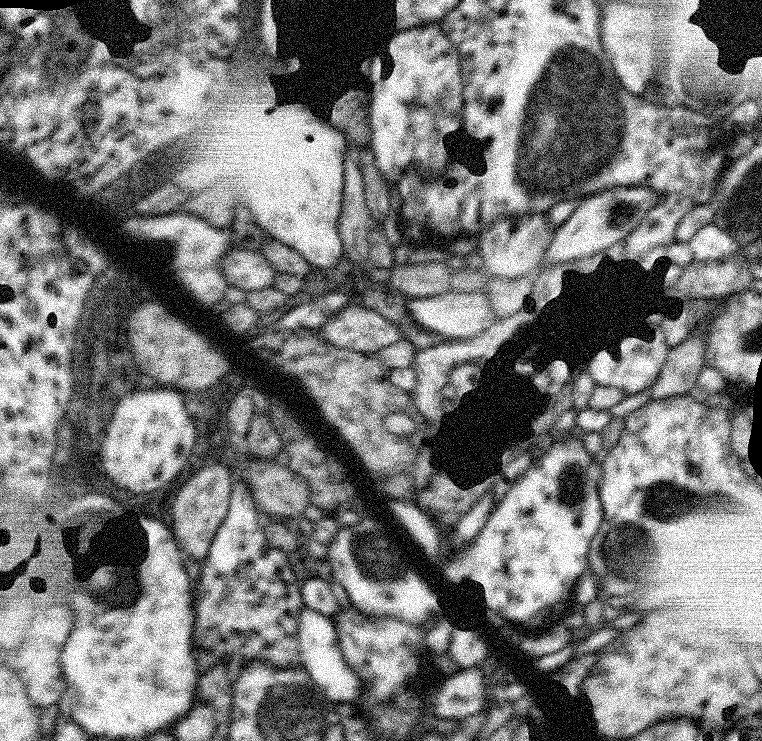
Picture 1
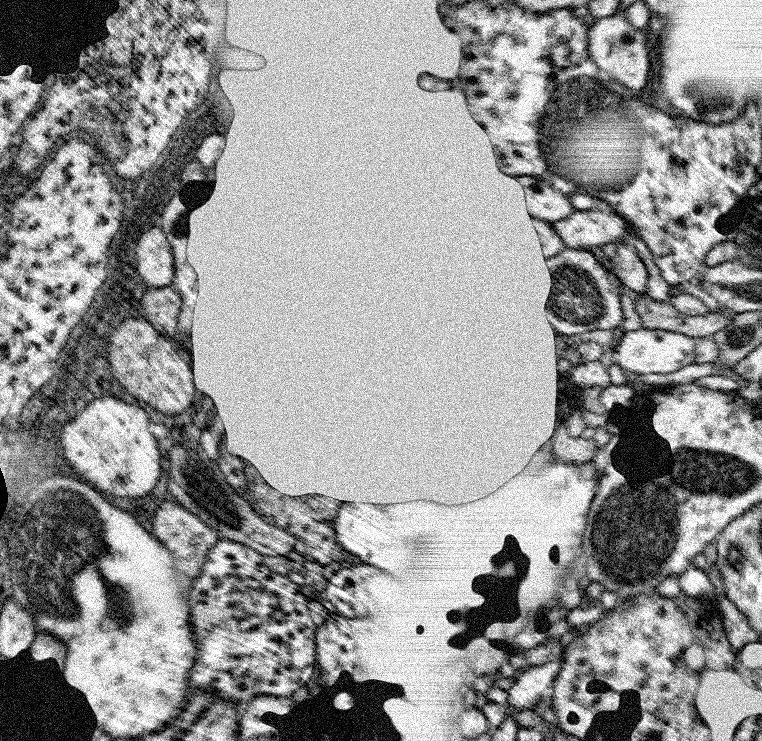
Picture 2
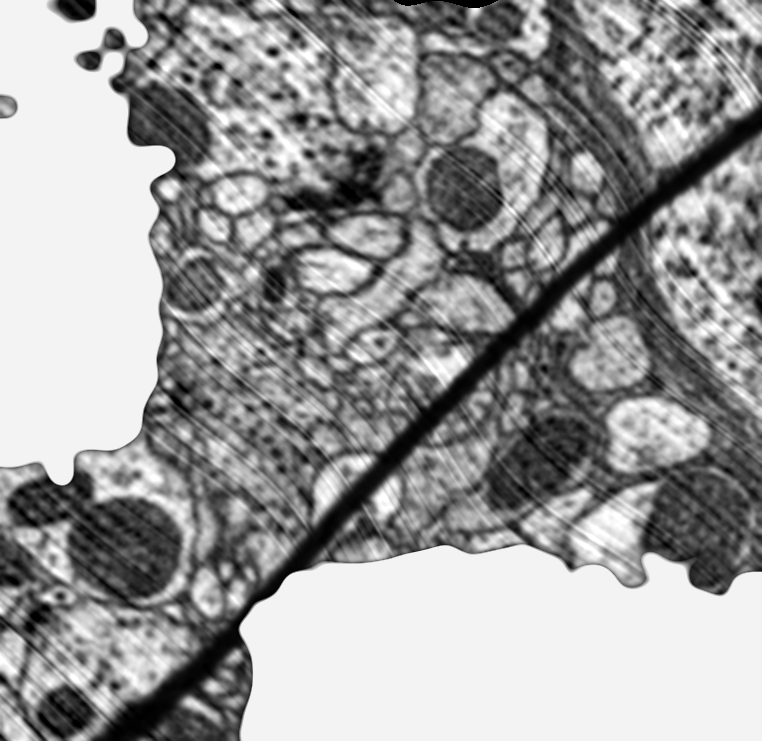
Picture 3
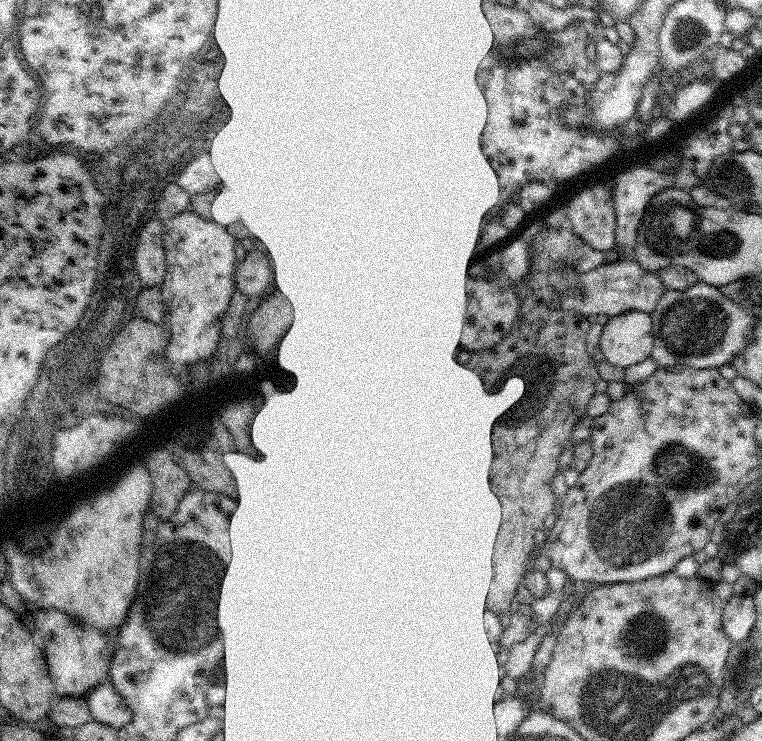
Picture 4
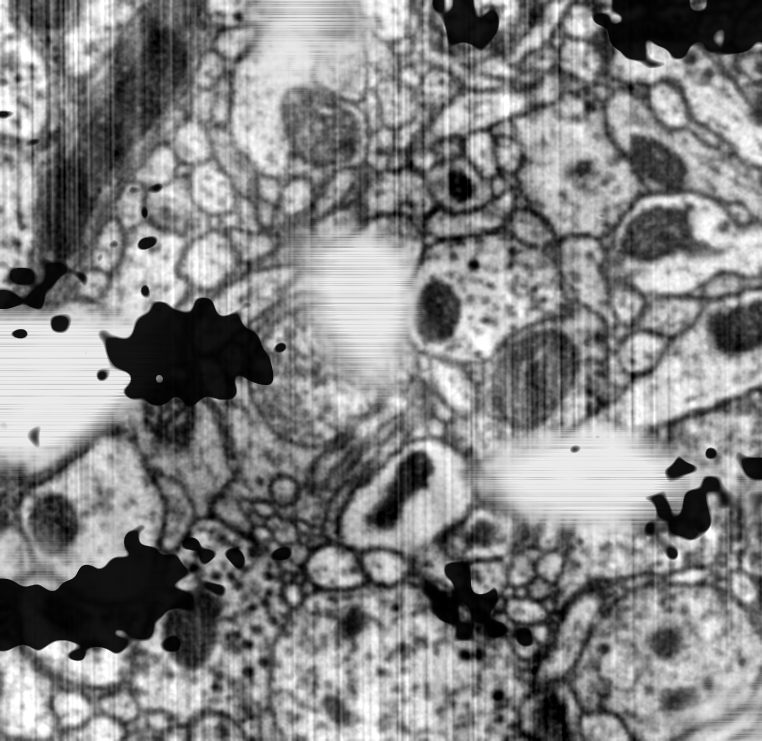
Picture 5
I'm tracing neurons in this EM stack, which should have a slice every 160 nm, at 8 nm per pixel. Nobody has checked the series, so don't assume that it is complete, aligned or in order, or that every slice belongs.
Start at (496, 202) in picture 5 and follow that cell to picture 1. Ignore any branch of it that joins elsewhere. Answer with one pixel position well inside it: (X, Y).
(597, 223)

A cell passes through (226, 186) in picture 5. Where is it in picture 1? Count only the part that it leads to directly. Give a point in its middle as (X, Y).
(249, 271)

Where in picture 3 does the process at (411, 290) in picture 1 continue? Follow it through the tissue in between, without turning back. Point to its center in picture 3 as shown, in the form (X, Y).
(370, 235)

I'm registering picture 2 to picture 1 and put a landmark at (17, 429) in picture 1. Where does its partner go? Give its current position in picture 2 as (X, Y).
(0, 416)

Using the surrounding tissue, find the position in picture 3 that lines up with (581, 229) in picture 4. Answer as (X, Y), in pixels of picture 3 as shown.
(176, 234)

